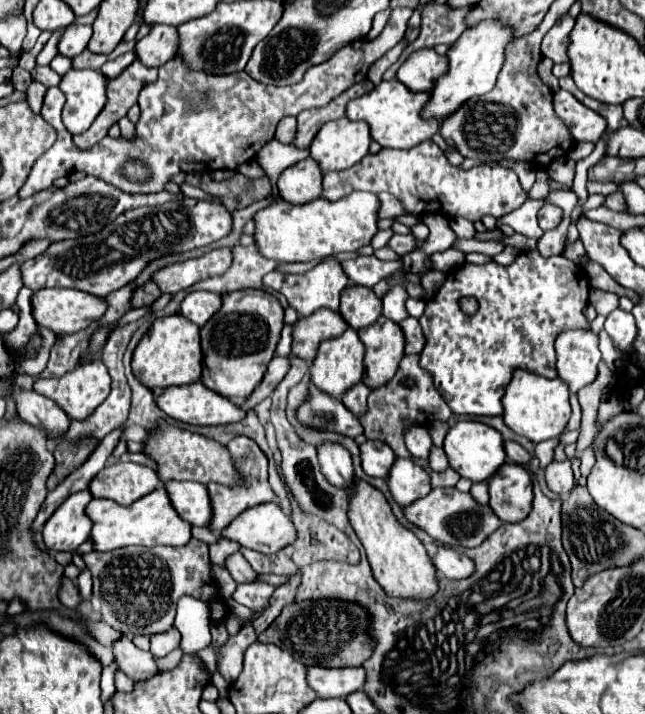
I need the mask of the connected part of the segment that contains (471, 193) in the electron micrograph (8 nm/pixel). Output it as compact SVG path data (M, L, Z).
M424 141L412 149L380 149L374 155L368 153L354 169L324 175L324 199L338 201L352 191L372 191L374 195L388 191L404 205L408 215L420 217L438 211L440 215L464 217L468 221L478 221L486 215L500 219L528 199L528 193L522 189L514 171L502 167L454 167L434 141Z

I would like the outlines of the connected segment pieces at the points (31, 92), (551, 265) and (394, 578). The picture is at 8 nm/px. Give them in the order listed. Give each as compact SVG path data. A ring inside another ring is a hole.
M32 83L30 87L28 87L28 91L26 91L28 95L26 95L26 101L28 101L28 105L30 105L30 109L32 109L32 113L40 113L40 107L42 107L42 99L44 99L44 93L46 93L46 87L42 85L42 83Z
M536 249L534 251L524 251L516 257L516 261L512 265L498 265L498 263L484 263L484 265L478 265L478 263L464 263L462 267L450 271L446 275L446 283L440 287L440 291L430 299L426 301L426 311L424 315L420 317L420 325L422 325L422 331L424 331L424 337L426 337L426 347L422 349L420 353L420 365L424 369L428 369L434 377L434 385L436 389L440 391L440 395L444 397L444 401L448 403L448 407L452 409L452 413L458 413L458 415L502 415L502 397L504 397L504 389L508 385L508 381L512 379L512 371L514 369L526 369L526 371L532 371L536 375L542 375L546 379L554 379L558 377L556 375L556 353L554 353L554 341L558 337L558 333L562 331L568 331L568 329L588 329L588 321L586 317L582 315L582 309L586 307L588 303L588 277L586 277L586 269L568 261L564 255L554 255L554 257L542 257ZM460 297L476 297L478 299L478 313L476 315L464 315L458 307L458 299Z
M354 479L354 483L356 485L350 489L352 493L348 503L348 519L368 555L376 581L384 587L388 595L402 599L428 599L430 595L434 595L436 569L420 539L394 517L392 507L380 489L362 479Z

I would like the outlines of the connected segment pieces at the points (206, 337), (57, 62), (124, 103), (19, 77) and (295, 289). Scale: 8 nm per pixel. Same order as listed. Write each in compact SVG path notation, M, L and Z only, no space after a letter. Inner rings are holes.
M246 289L228 293L222 301L220 313L200 329L204 371L202 383L234 401L248 399L252 391L262 383L268 363L274 357L284 325L284 309L280 301L262 289Z
M56 55L50 63L50 67L58 73L58 75L66 75L70 69L72 69L72 59L68 57L62 57L62 55Z
M134 61L122 75L108 81L108 101L100 115L94 119L88 131L74 135L74 143L80 149L92 147L96 141L108 135L108 129L112 123L120 121L132 105L136 105L138 93L144 85L156 81L158 69L150 69L142 65L140 61Z
M14 67L14 75L12 75L14 87L18 91L26 91L26 87L32 83L32 75L28 71L24 71L22 67Z
M324 261L324 263L318 263L316 267L312 267L310 271L302 273L302 275L286 275L286 273L268 273L264 275L262 279L264 287L270 287L274 291L280 291L286 295L288 303L298 311L298 315L312 315L314 311L326 307L326 309L332 309L332 311L338 311L340 307L340 295L342 291L348 287L348 277L346 273L342 271L340 263L338 261Z

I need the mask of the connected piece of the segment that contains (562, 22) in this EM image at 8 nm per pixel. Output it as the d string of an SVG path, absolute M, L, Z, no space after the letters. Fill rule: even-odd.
M570 13L562 15L554 23L554 27L546 33L546 37L542 41L542 55L548 57L548 59L552 59L554 63L566 61L568 57L566 57L564 49L568 45L568 33L572 31L572 27L574 27L574 17Z

